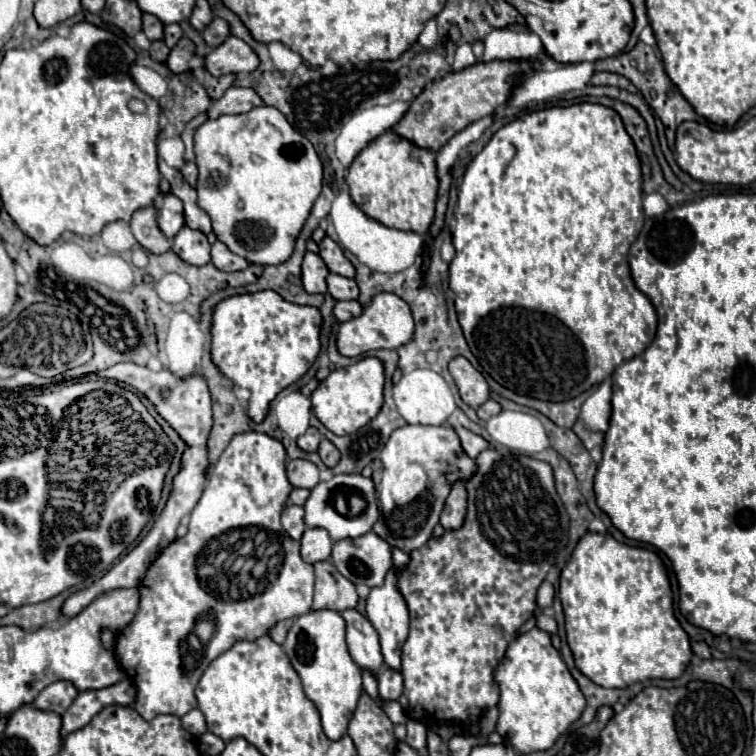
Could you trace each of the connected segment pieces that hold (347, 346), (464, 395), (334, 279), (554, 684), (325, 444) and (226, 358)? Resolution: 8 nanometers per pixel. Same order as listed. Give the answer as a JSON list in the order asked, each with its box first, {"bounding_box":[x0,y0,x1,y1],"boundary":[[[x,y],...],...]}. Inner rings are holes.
[{"bounding_box":[337,293,415,357],"boundary":[[[379,293],[371,301],[371,305],[363,309],[363,315],[347,323],[341,323],[337,347],[339,353],[345,357],[359,357],[375,349],[399,349],[401,345],[407,345],[413,339],[413,329],[415,329],[415,321],[409,305],[395,293]]]},{"bounding_box":[449,357,489,409],"boundary":[[[455,357],[451,363],[449,363],[449,371],[457,383],[457,389],[459,389],[459,395],[461,399],[477,409],[479,405],[483,405],[487,399],[489,399],[489,385],[485,381],[485,377],[465,359],[465,357]]]},{"bounding_box":[327,273,359,301],"boundary":[[[329,273],[327,285],[329,285],[329,295],[337,301],[359,297],[359,287],[357,287],[355,279],[347,279],[347,277],[341,277],[337,273]]]},{"bounding_box":[495,627,585,753],"boundary":[[[539,627],[519,635],[509,647],[495,671],[495,679],[501,689],[497,731],[507,745],[519,753],[533,753],[553,747],[557,737],[575,723],[583,709],[585,697],[573,681],[565,661],[551,643],[551,635]]]},{"bounding_box":[319,439,339,467],"boundary":[[[321,439],[321,445],[319,445],[319,457],[321,461],[327,465],[327,467],[335,467],[339,463],[339,451],[337,447],[329,441],[329,439]]]},{"bounding_box":[211,289,323,423],"boundary":[[[271,289],[233,295],[215,305],[211,323],[211,359],[235,385],[251,391],[247,407],[251,421],[261,423],[277,393],[299,381],[315,363],[321,351],[321,325],[323,317],[317,307],[289,303]]]}]

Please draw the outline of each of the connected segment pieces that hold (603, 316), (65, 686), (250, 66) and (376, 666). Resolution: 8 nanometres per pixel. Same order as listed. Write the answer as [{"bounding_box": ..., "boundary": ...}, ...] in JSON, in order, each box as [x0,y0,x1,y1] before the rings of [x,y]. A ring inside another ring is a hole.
[{"bounding_box":[449,103,657,401],"boundary":[[[577,103],[577,105],[571,105],[571,107],[551,107],[551,109],[541,109],[541,111],[535,111],[535,113],[527,113],[519,119],[515,119],[513,123],[501,127],[493,137],[491,141],[483,147],[483,151],[471,161],[471,165],[467,167],[465,171],[465,177],[463,177],[463,183],[461,183],[461,193],[459,193],[459,201],[457,201],[457,223],[455,223],[455,231],[453,231],[453,245],[455,245],[455,259],[451,261],[449,265],[449,287],[455,291],[455,309],[459,313],[459,323],[463,327],[463,333],[465,333],[465,339],[473,351],[473,355],[479,359],[481,367],[497,381],[501,383],[503,387],[519,393],[519,395],[529,395],[529,397],[535,397],[535,399],[543,399],[543,401],[567,401],[567,399],[573,399],[573,379],[575,379],[575,397],[581,395],[583,391],[591,389],[593,385],[601,383],[603,379],[607,379],[617,365],[621,365],[623,361],[639,355],[645,351],[645,347],[651,343],[651,333],[649,329],[655,327],[657,331],[657,313],[653,309],[653,303],[649,301],[649,297],[645,297],[637,287],[635,287],[635,281],[631,277],[631,271],[629,271],[629,263],[627,263],[627,253],[629,253],[629,247],[631,243],[637,239],[641,227],[643,227],[643,221],[645,221],[645,213],[643,213],[643,177],[641,177],[641,163],[639,163],[639,157],[637,157],[637,151],[635,151],[635,145],[631,141],[631,137],[627,135],[625,127],[623,127],[623,121],[621,117],[609,109],[609,107],[603,107],[603,105],[593,105],[593,103]]]},{"bounding_box":[33,681,77,715],"boundary":[[[57,681],[49,687],[45,687],[33,701],[33,705],[37,709],[49,709],[49,711],[55,711],[59,715],[65,713],[65,709],[69,709],[69,705],[73,703],[73,699],[77,697],[77,689],[67,683],[67,681]]]},{"bounding_box":[205,35,259,77],"boundary":[[[231,35],[205,57],[205,67],[215,77],[225,73],[251,73],[259,67],[259,57],[245,41]]]},{"bounding_box":[341,609,383,675],"boundary":[[[355,609],[343,611],[341,617],[347,621],[347,645],[353,661],[363,671],[377,675],[383,665],[377,631],[369,623],[369,619]]]}]

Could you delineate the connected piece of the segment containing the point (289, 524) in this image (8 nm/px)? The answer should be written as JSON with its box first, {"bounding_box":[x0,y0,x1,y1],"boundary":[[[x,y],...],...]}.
{"bounding_box":[281,505,305,539],"boundary":[[[287,505],[285,507],[285,511],[283,511],[283,515],[281,515],[281,525],[283,525],[283,529],[293,537],[293,539],[301,539],[301,535],[303,535],[303,531],[305,531],[305,523],[303,523],[303,515],[305,515],[305,511],[303,511],[303,507],[299,507],[299,505]]]}

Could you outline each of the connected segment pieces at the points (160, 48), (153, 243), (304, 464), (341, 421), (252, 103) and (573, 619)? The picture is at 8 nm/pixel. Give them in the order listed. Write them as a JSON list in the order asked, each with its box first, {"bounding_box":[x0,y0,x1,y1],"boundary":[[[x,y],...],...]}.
[{"bounding_box":[149,41,171,61],"boundary":[[[153,41],[151,47],[149,47],[149,55],[155,59],[155,61],[165,61],[169,57],[171,49],[163,43],[163,41]]]},{"bounding_box":[131,205,169,255],"boundary":[[[153,205],[133,213],[131,231],[133,231],[135,239],[141,243],[141,247],[145,247],[147,251],[151,251],[155,255],[169,251],[169,241],[157,227],[157,209]]]},{"bounding_box":[287,459,319,489],"boundary":[[[291,459],[287,463],[287,477],[293,487],[313,489],[319,483],[319,469],[307,459]]]},{"bounding_box":[311,357,385,435],"boundary":[[[363,357],[357,363],[335,369],[331,375],[319,383],[311,395],[313,413],[317,419],[335,435],[351,435],[357,429],[365,427],[383,405],[383,387],[385,387],[385,367],[377,357]]]},{"bounding_box":[207,87,263,119],"boundary":[[[231,87],[231,89],[225,91],[225,95],[219,101],[215,101],[209,107],[207,113],[209,113],[211,119],[217,119],[223,113],[247,113],[257,105],[263,105],[263,101],[261,101],[261,97],[257,95],[255,89]]]},{"bounding_box":[559,533,693,687],"boundary":[[[587,533],[585,537],[581,537],[581,541],[577,543],[571,561],[563,567],[561,571],[561,583],[559,583],[559,597],[563,603],[563,611],[565,611],[565,631],[567,631],[567,643],[573,651],[575,657],[575,665],[577,669],[581,669],[581,673],[585,673],[593,683],[597,685],[605,685],[605,687],[629,687],[637,681],[647,681],[647,679],[677,679],[683,675],[683,671],[687,669],[687,665],[691,663],[693,651],[689,645],[689,635],[683,631],[683,627],[679,625],[679,621],[675,619],[675,611],[673,611],[673,593],[671,593],[671,585],[669,585],[669,577],[665,573],[663,561],[661,557],[651,551],[651,549],[641,549],[641,547],[629,547],[625,543],[615,541],[609,533],[601,535],[601,533]]]}]

